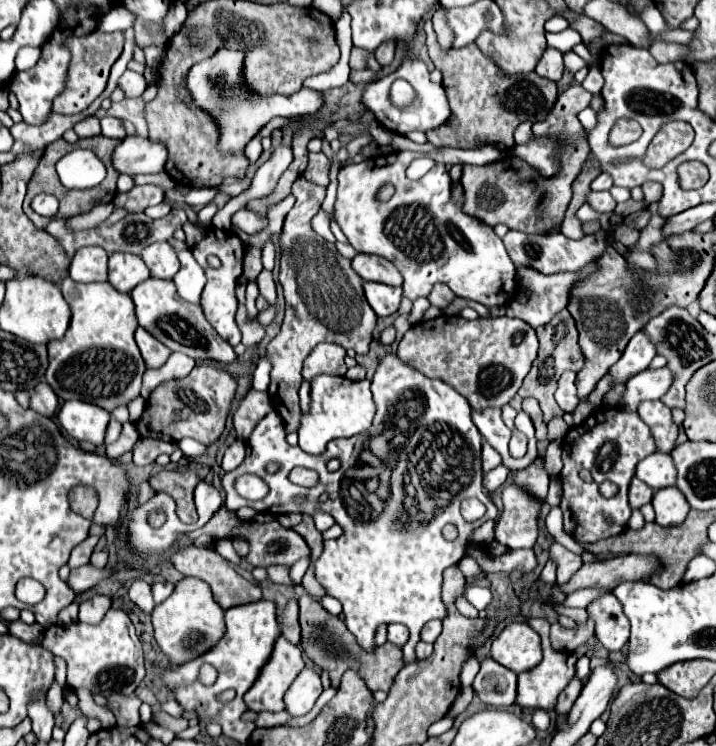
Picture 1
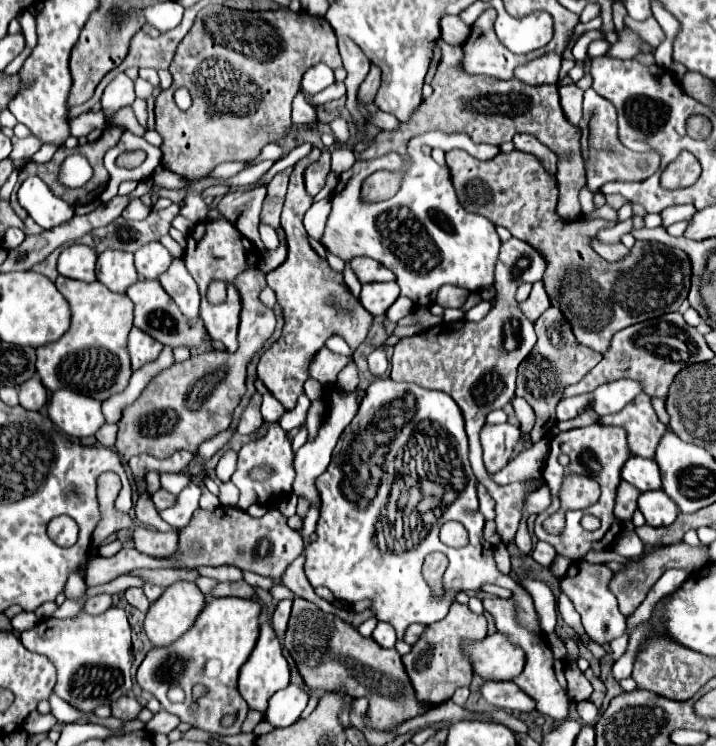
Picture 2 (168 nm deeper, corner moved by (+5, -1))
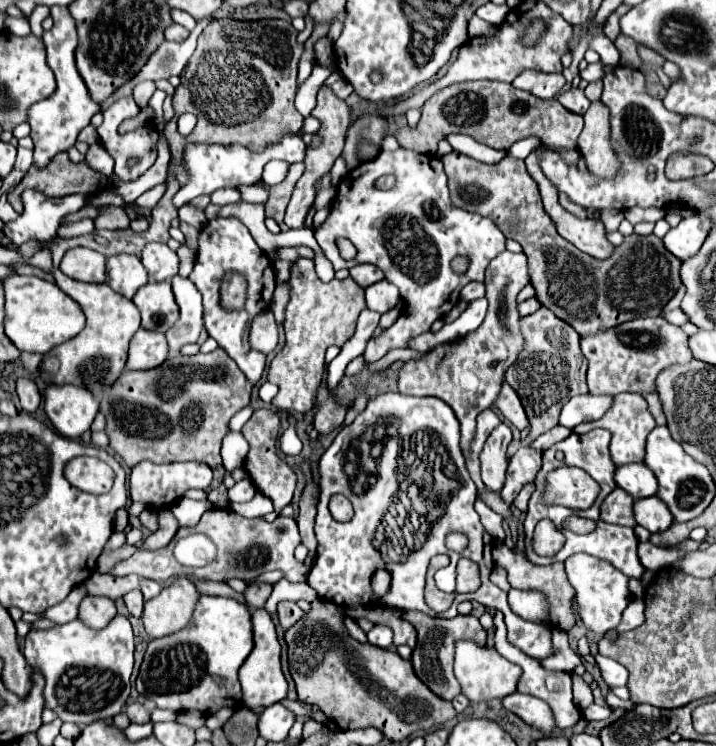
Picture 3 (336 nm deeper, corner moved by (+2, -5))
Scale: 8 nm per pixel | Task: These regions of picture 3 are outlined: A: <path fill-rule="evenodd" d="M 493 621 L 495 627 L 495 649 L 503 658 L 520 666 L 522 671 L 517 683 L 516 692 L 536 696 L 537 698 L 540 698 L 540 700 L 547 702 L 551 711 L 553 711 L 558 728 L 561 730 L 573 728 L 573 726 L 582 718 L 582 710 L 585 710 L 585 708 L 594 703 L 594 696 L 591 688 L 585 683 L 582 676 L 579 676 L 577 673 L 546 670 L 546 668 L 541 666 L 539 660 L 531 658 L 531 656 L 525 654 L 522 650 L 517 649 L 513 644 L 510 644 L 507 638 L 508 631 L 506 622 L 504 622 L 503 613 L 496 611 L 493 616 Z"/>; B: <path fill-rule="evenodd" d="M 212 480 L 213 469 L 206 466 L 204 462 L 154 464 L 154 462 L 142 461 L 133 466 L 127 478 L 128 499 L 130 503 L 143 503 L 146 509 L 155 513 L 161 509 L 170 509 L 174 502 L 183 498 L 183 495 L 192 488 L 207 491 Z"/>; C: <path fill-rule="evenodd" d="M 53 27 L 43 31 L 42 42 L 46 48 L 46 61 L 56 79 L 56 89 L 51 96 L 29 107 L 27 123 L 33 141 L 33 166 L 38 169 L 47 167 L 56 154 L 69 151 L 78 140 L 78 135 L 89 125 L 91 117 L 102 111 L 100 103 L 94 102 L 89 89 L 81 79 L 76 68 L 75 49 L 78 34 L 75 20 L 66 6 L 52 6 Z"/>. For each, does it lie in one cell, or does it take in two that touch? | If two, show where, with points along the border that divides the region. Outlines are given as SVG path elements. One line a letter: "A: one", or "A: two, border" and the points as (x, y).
A: two, border (571, 673), (572, 701), (581, 711)
B: one
C: one

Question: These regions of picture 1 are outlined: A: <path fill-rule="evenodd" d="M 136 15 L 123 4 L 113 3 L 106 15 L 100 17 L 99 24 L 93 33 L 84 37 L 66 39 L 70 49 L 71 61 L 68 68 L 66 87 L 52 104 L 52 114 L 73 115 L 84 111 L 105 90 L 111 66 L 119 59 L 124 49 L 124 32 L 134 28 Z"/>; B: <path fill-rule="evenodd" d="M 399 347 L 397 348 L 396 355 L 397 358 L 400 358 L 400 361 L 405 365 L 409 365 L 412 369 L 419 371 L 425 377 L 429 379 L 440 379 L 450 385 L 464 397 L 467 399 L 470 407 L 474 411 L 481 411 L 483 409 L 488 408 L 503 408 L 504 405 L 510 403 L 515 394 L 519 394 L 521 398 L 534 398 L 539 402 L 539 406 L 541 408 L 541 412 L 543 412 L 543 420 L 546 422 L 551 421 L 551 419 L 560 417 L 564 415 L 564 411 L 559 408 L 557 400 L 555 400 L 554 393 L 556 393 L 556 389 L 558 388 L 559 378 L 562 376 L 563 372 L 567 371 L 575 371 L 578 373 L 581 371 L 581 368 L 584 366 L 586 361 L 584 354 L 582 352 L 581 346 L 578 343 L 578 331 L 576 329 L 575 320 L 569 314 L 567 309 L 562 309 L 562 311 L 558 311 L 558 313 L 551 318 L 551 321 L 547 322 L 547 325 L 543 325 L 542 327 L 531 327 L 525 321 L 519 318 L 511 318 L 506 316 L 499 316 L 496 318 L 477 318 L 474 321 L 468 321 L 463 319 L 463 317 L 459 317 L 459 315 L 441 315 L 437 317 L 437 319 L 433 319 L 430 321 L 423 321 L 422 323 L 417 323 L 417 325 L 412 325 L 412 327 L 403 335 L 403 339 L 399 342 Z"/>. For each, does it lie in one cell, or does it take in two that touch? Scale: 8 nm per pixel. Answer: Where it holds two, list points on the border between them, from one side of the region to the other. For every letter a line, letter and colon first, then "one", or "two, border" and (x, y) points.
A: two, border (96, 30), (99, 29), (104, 32), (124, 31)
B: two, border (536, 328), (535, 334), (538, 340), (537, 356), (532, 361), (518, 392)

